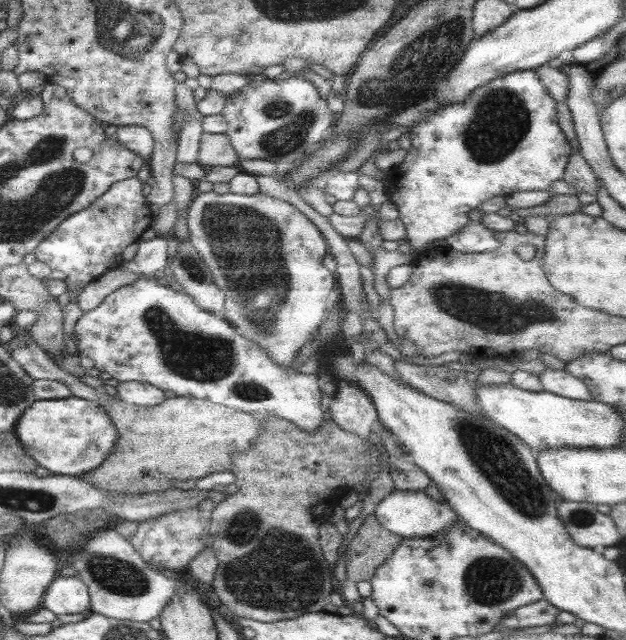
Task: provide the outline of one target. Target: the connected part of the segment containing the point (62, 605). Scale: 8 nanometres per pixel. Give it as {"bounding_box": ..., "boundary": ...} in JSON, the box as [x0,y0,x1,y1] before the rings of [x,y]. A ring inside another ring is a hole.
{"bounding_box":[41,575,88,615],"boundary":[[[56,575],[46,588],[41,605],[54,615],[88,614],[87,587],[76,576]]]}

